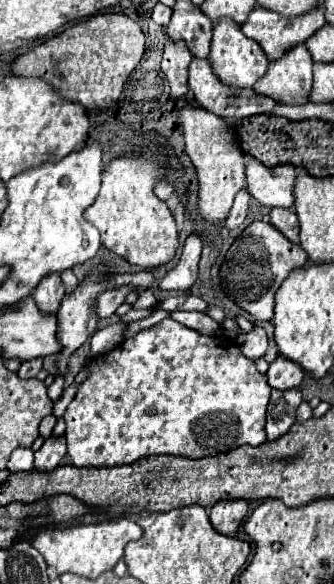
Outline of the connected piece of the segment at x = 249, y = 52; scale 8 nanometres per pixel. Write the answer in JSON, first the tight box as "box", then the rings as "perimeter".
{"box":[209,18,269,88],"perimeter":[[[221,18],[221,22],[215,24],[209,60],[221,82],[237,88],[251,88],[255,80],[265,74],[269,64],[269,58],[261,54],[261,46],[257,46],[251,38],[245,38],[245,34],[241,34],[241,26],[237,26],[231,18]]]}

